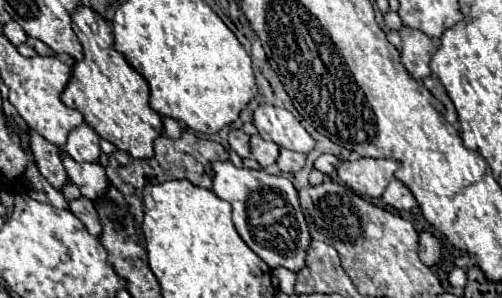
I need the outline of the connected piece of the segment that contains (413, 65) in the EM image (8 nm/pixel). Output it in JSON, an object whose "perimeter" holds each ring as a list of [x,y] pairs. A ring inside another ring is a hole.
{"perimeter":[[[401,27],[399,35],[401,35],[401,61],[407,67],[409,75],[413,79],[429,77],[431,75],[429,63],[437,51],[435,41],[427,37],[423,31],[411,27]]]}

